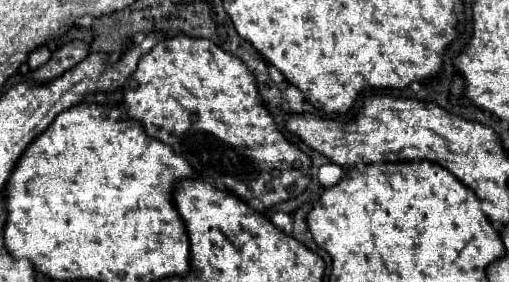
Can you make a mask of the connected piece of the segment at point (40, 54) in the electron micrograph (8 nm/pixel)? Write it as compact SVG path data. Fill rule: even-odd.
M37 48L37 50L33 50L33 52L27 56L27 64L29 64L31 70L35 70L35 68L39 68L41 64L45 64L49 58L51 58L51 50L49 50L49 48Z

